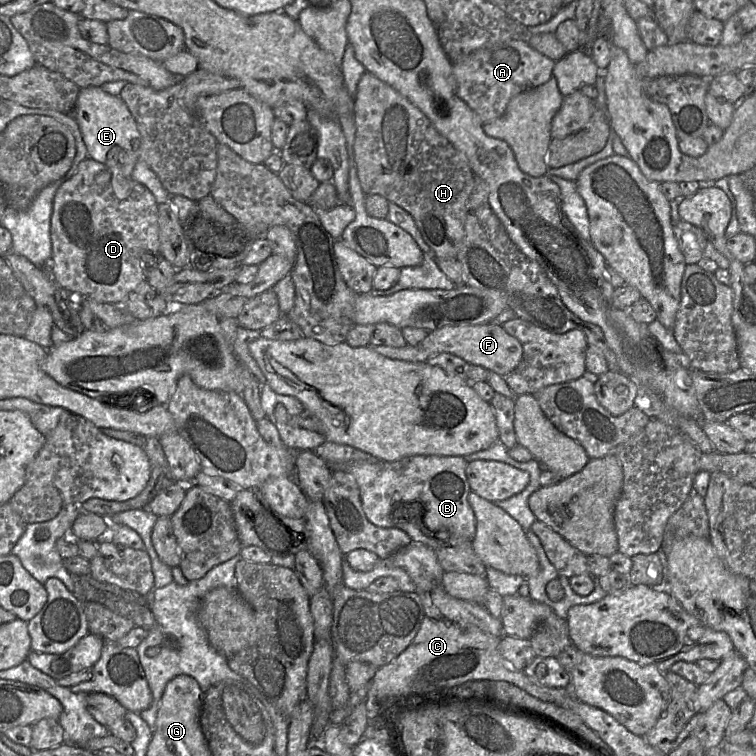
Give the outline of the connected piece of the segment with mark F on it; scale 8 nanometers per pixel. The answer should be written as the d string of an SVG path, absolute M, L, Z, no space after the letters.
M489 323L474 326L444 326L429 332L419 344L404 347L377 346L375 351L387 358L407 362L426 362L431 356L440 353L454 354L471 365L481 366L502 377L511 373L523 356L522 344L508 334L502 325Z

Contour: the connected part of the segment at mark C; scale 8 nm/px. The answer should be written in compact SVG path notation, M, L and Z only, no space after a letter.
M425 616L412 643L390 663L378 668L366 685L368 718L374 701L409 692L427 692L439 687L453 688L477 680L505 681L539 700L570 709L573 697L571 687L549 688L530 679L501 656L499 642L499 637L476 627L464 627Z

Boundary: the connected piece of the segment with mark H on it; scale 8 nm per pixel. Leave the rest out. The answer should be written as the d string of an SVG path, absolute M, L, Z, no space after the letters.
M368 71L362 75L357 86L354 120L354 158L364 193L381 195L411 214L436 258L457 258L465 236L467 203L475 185L475 175L466 157L436 130L419 108Z

